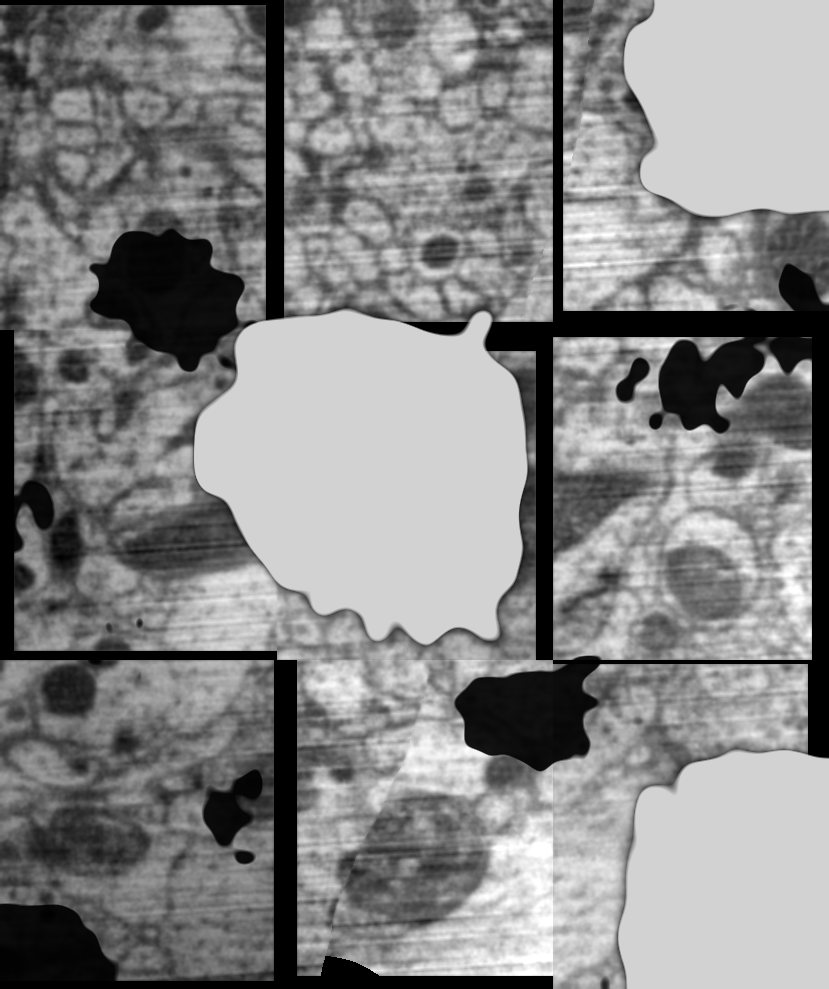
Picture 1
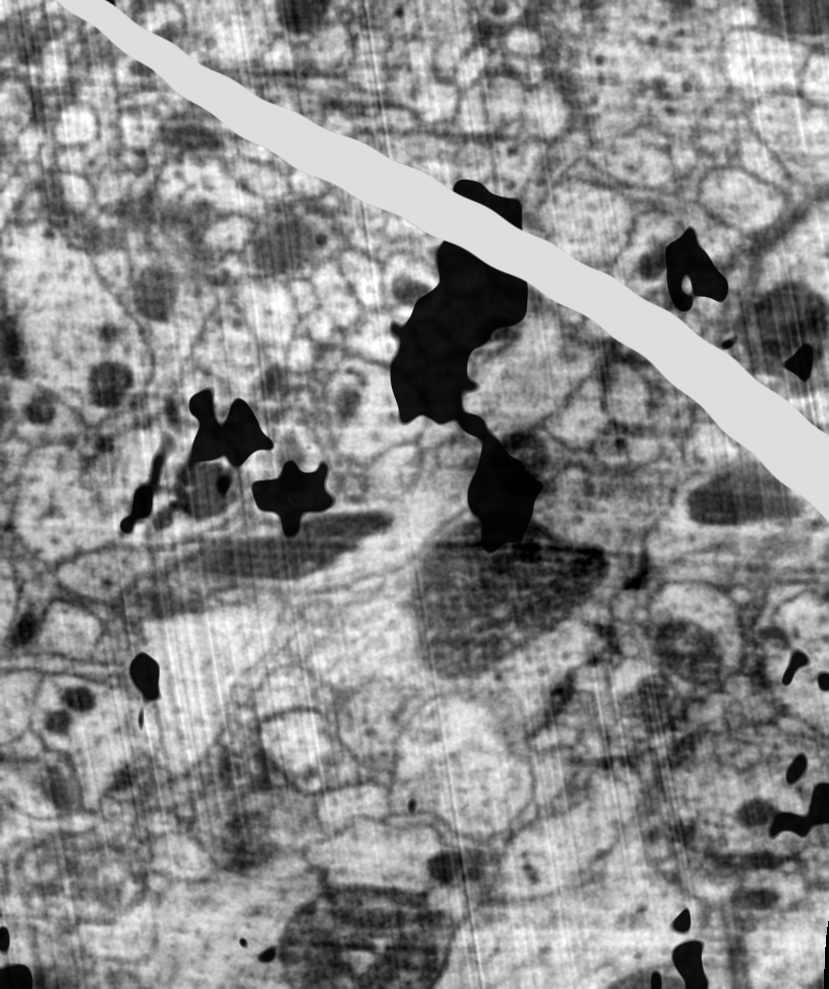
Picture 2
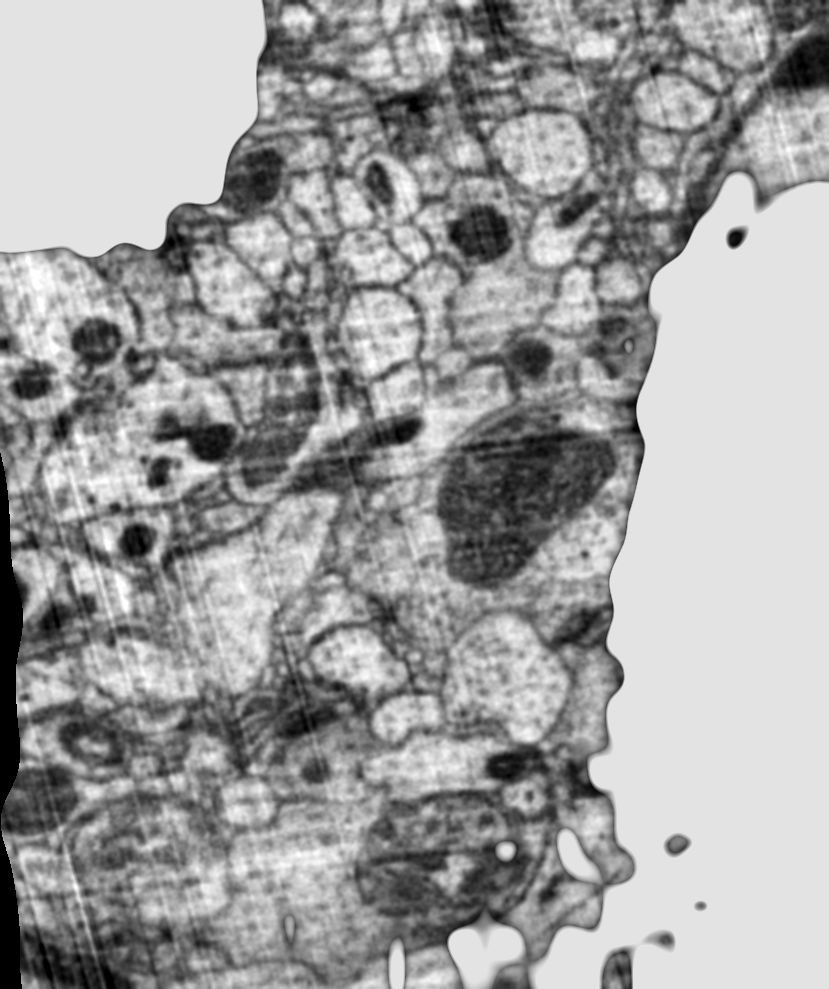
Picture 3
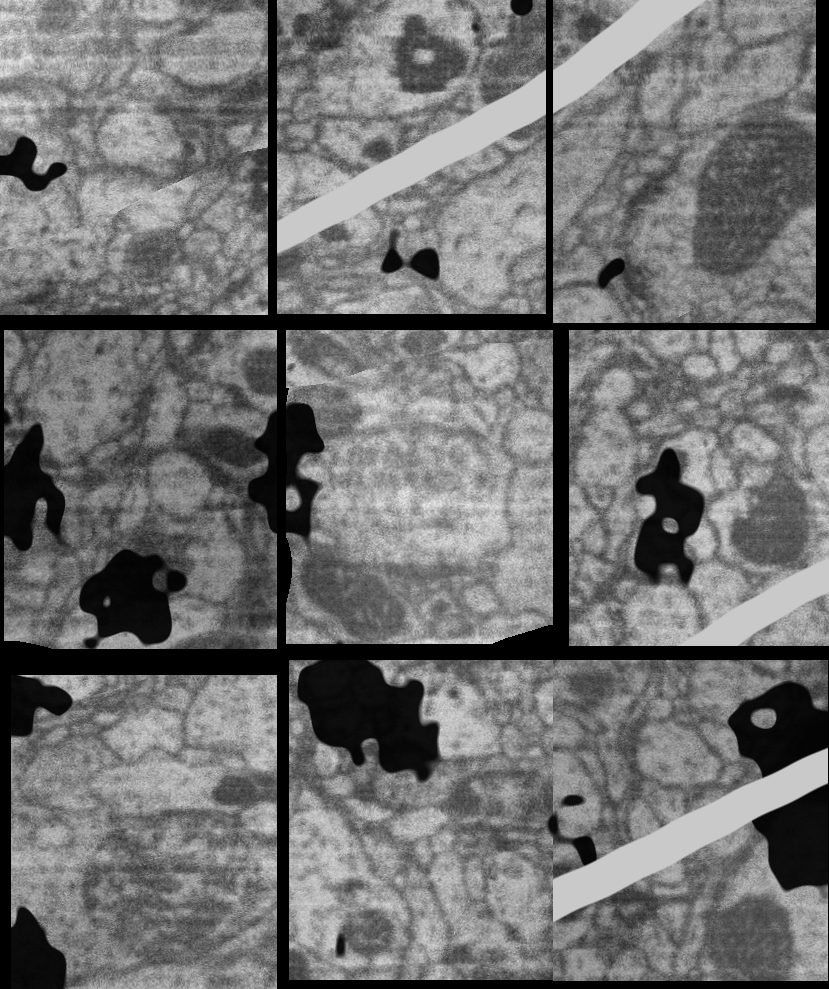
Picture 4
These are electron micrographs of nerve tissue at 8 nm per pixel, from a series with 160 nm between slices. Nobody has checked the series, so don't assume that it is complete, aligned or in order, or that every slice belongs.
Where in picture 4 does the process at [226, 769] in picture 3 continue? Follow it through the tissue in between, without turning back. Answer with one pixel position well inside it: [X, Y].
[496, 365]

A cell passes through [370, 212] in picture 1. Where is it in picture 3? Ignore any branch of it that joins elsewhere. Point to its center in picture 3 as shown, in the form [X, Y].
[352, 209]

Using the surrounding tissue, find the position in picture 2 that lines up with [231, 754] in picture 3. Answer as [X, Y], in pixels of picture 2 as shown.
[167, 812]

